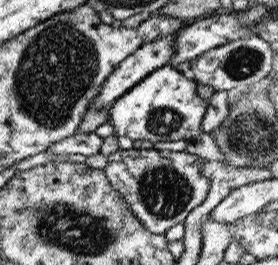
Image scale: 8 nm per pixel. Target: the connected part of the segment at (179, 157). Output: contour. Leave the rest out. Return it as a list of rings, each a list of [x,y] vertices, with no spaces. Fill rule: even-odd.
[[[155,149],[117,150],[107,156],[106,176],[112,188],[127,202],[133,215],[151,233],[165,233],[167,229],[184,223],[185,218],[200,206],[210,190],[209,179],[202,174],[204,165],[197,155],[185,151]]]

